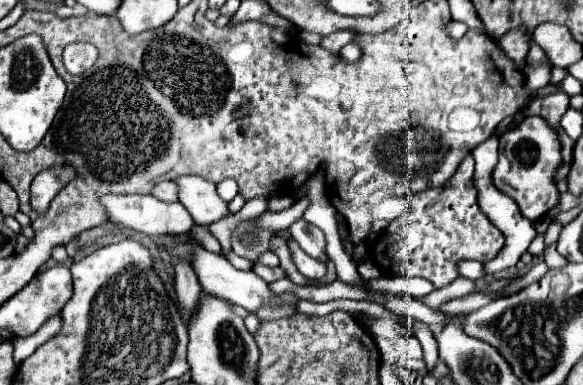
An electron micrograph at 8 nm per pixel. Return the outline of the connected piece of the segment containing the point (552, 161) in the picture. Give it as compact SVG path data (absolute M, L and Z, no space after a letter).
M536 115L524 117L514 129L500 137L500 161L494 169L494 185L502 193L510 195L518 203L522 215L530 221L544 217L558 201L554 175L562 163L560 149L562 145L558 143L558 131L554 131L546 119Z

